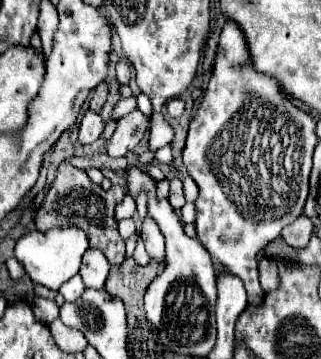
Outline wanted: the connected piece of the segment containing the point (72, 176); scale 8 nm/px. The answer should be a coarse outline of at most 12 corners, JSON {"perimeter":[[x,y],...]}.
{"perimeter":[[62,163],[34,225],[84,229],[92,249],[120,265],[114,209],[122,185],[104,191]]}

